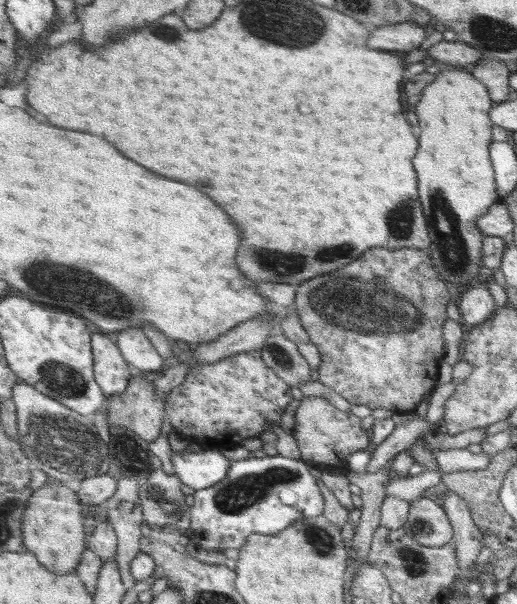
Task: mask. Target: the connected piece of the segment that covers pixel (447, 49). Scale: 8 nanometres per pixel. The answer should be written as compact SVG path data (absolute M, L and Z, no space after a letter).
M446 41L432 45L428 50L428 55L436 61L446 64L459 64L464 67L478 63L482 59L482 52L462 41Z

